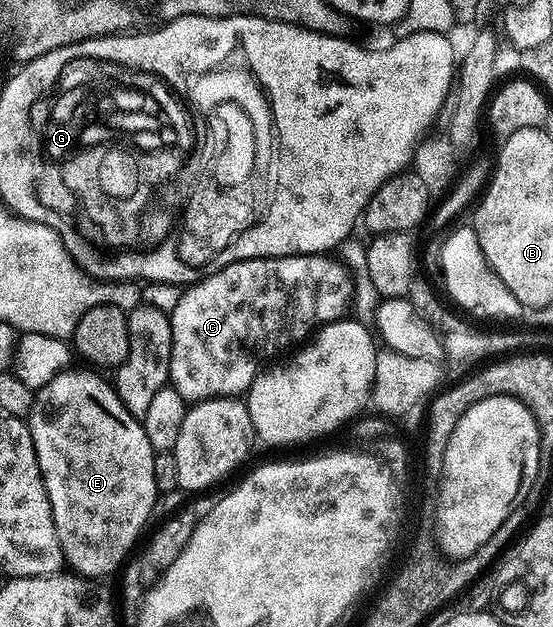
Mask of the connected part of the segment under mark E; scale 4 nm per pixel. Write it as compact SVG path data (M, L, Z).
M62 370L34 392L28 426L65 562L69 566L71 563L77 574L98 581L101 575L110 575L127 562L126 554L133 549L146 523L151 522L152 505L160 494L152 477L156 453L146 439L141 422L128 413L113 386L107 380L105 383L97 370L74 370Z

